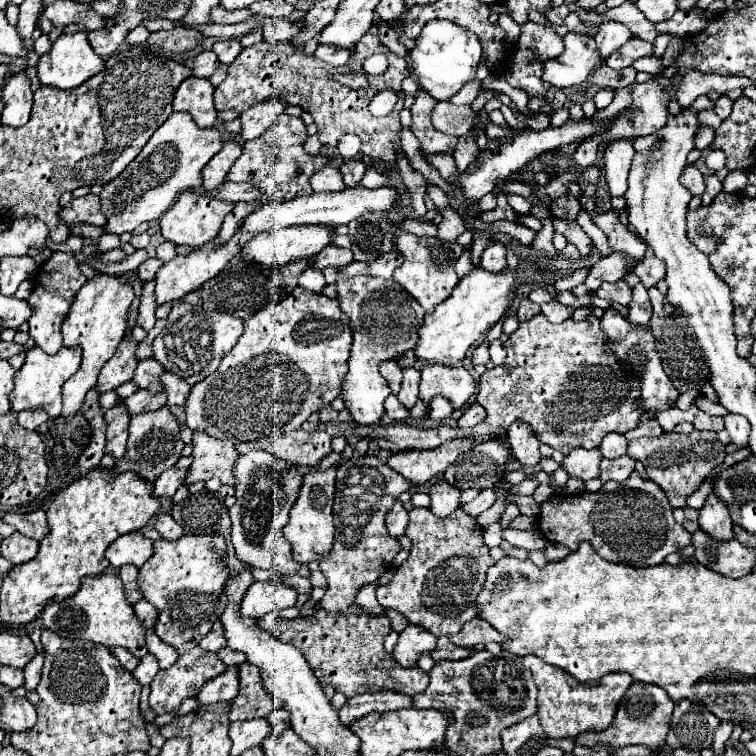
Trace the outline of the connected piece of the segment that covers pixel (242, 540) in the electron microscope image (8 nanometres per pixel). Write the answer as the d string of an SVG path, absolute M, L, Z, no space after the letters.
M255 450L245 456L239 456L235 462L235 498L237 502L229 508L231 514L231 542L235 546L235 556L239 556L241 562L255 566L255 568L275 568L279 576L305 576L309 578L311 572L305 564L297 564L291 558L291 544L287 544L283 536L283 526L289 520L291 504L295 504L295 496L299 496L299 488L303 486L303 474L299 472L297 464L287 464L285 460L279 460L277 456Z

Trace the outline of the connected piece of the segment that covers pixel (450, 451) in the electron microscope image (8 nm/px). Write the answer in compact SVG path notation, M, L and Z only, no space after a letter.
M451 440L435 450L411 450L411 452L395 452L387 466L405 476L411 484L421 486L429 482L431 476L443 474L449 464L457 460L461 452L467 452L475 446L475 440Z

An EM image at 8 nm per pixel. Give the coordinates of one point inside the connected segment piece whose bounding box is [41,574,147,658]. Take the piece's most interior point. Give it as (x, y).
(100, 612)

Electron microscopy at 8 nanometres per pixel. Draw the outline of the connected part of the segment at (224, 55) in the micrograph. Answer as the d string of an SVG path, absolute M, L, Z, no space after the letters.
M221 40L213 44L213 52L217 54L217 58L223 64L231 64L235 60L235 56L241 52L241 44L239 40Z

